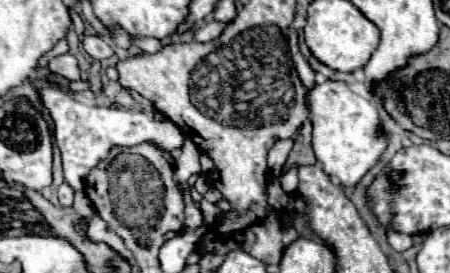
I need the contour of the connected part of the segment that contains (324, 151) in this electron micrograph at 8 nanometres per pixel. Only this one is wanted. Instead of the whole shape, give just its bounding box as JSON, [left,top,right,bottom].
[305,80,389,186]

